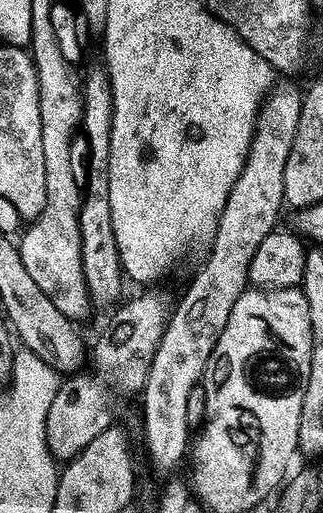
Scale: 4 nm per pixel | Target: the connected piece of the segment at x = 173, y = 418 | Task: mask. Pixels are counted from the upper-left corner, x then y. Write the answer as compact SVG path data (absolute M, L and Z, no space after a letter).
M291 80L278 83L264 99L259 110L258 120L255 124L255 134L251 147L247 153L247 162L237 176L233 188L229 192L229 200L225 200L225 208L219 217L219 227L215 233L209 249L206 251L207 259L203 267L195 274L195 279L187 286L183 299L174 303L170 311L167 327L161 336L161 344L151 361L147 383L143 385L141 399L143 398L143 434L147 440L147 454L151 462L159 470L171 470L179 461L184 461L189 450L189 439L193 434L193 427L188 424L189 392L200 385L203 370L207 367L209 356L221 336L225 324L229 324L229 312L233 312L233 304L248 289L249 268L253 261L254 252L260 247L272 231L280 224L279 209L284 209L285 199L285 160L289 160L289 148L293 148L293 137L297 130L302 101L302 89L297 88Z

